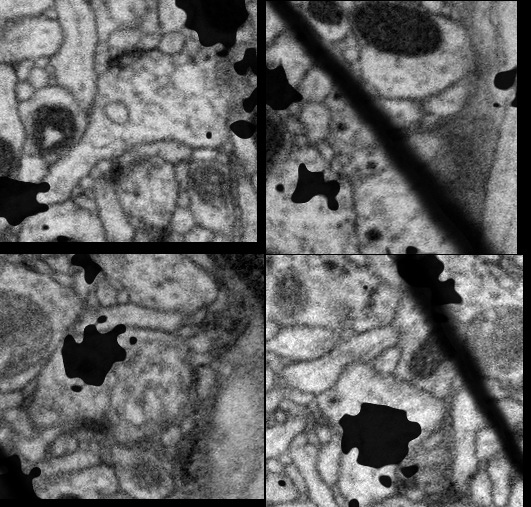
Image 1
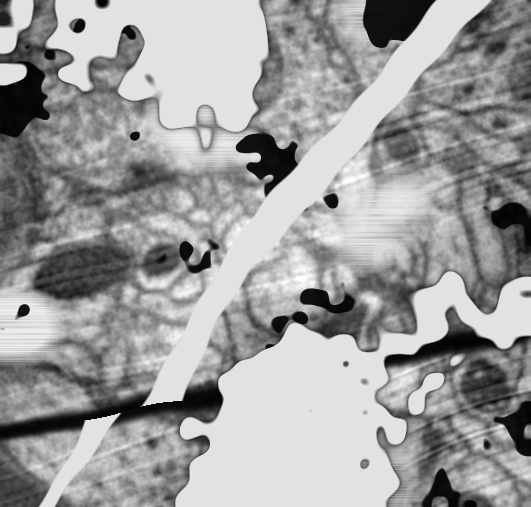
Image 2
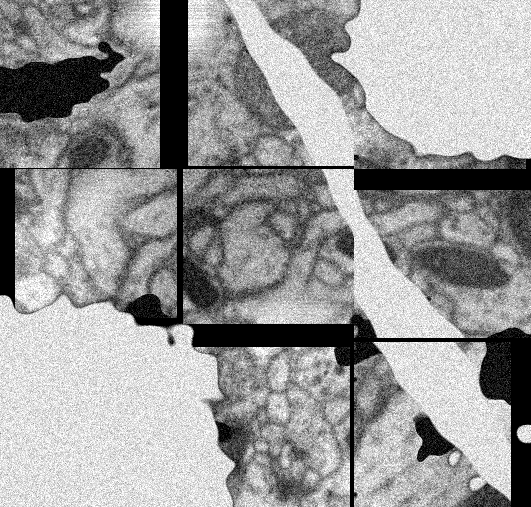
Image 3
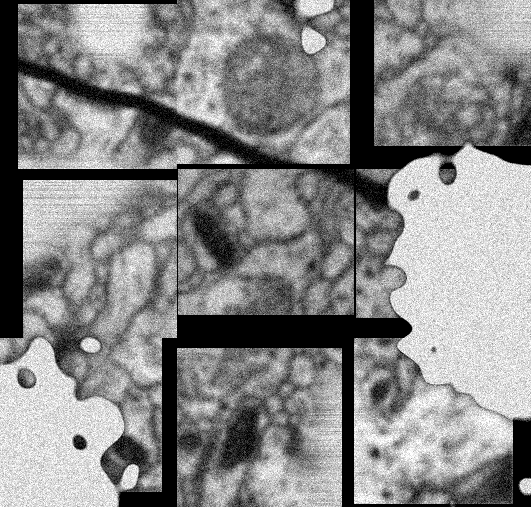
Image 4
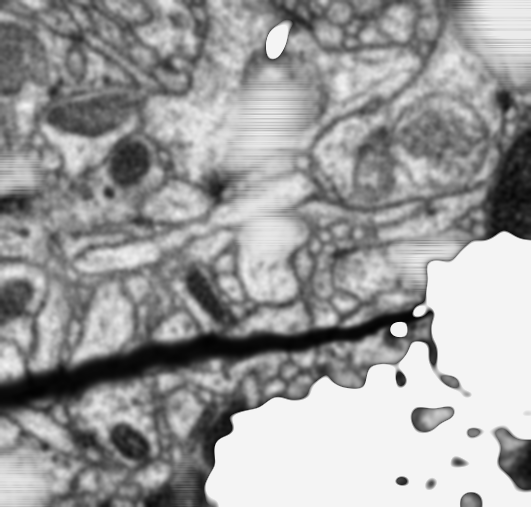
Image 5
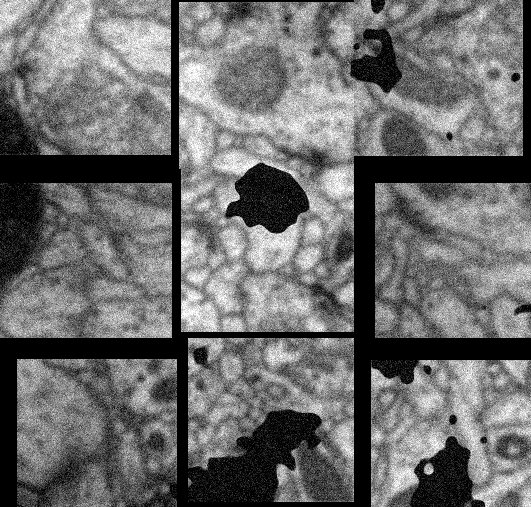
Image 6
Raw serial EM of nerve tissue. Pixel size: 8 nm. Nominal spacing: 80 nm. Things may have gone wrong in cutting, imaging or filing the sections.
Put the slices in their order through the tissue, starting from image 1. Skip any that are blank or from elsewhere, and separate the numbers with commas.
1, 2, 3, 4, 5, 6

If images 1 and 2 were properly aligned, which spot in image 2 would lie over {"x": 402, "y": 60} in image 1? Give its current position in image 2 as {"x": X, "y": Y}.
{"x": 73, "y": 303}

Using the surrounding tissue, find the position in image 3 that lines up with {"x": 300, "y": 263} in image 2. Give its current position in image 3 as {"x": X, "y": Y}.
{"x": 241, "y": 228}

